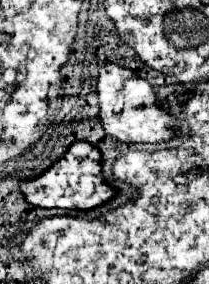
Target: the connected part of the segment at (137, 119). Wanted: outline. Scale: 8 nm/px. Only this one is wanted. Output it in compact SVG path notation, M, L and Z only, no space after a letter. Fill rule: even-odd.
M105 64L97 76L97 98L99 120L105 132L119 142L163 142L175 134L175 118L167 112L161 112L153 86L135 76L129 68Z

